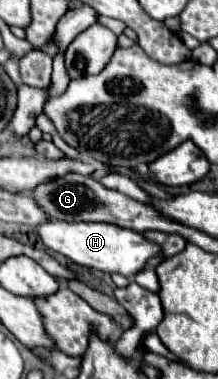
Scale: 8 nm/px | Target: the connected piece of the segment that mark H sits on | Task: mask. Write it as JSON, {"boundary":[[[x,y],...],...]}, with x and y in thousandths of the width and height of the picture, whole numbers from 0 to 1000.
{"boundary":[[[225,580],[216,591],[170,596],[170,617],[206,654],[307,675],[326,691],[399,707],[436,707],[463,718],[546,718],[564,728],[610,728],[656,712],[693,675],[729,670],[720,644],[656,633],[647,617],[546,602],[491,586],[298,586],[298,580]]]}

